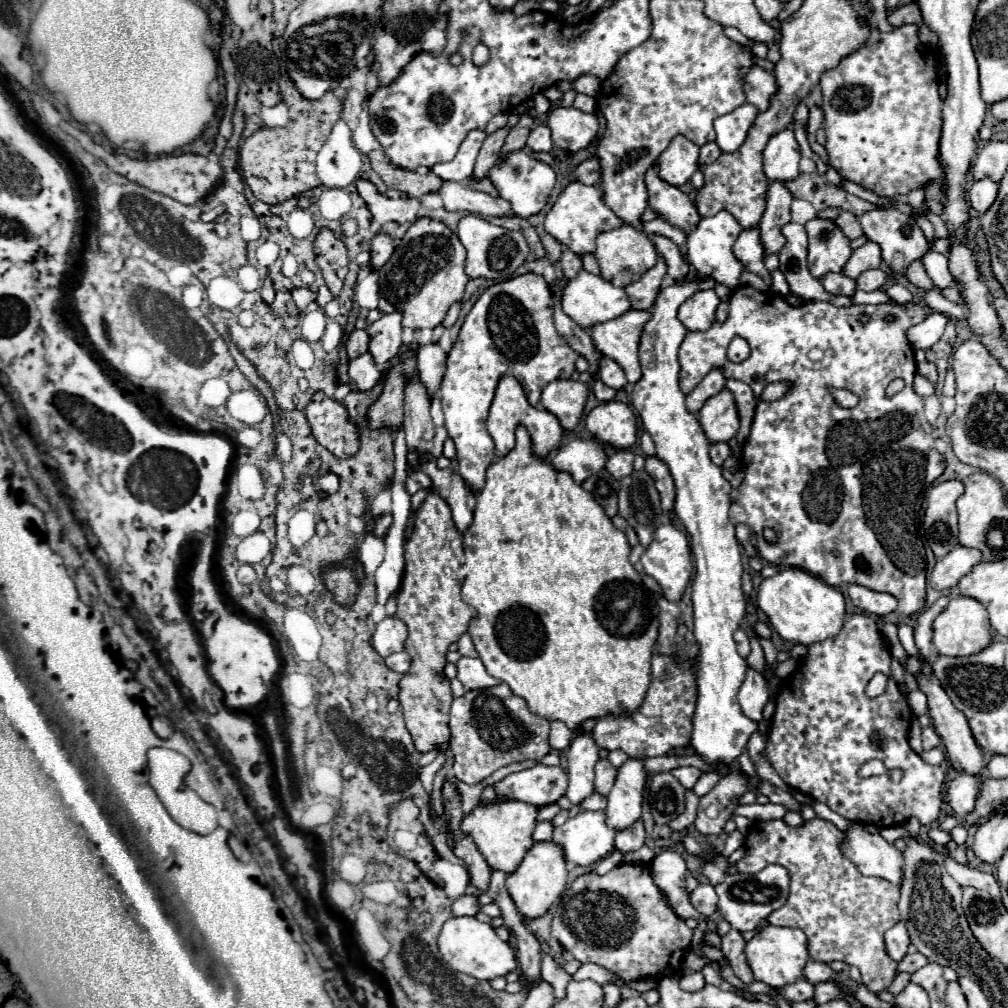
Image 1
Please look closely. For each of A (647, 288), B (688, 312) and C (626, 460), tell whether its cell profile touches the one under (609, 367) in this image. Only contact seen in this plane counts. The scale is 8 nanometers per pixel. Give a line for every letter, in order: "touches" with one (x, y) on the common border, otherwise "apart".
A: apart
B: apart
C: apart

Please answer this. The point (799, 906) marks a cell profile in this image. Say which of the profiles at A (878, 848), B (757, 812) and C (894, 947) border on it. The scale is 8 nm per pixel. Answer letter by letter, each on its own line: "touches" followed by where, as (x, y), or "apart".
A: touches (859, 869)
B: touches (766, 820)
C: touches (884, 942)

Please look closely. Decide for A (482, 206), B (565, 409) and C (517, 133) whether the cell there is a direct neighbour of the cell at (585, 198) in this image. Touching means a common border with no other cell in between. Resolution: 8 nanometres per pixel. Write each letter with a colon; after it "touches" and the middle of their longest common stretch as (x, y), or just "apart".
A: apart
B: apart
C: apart

